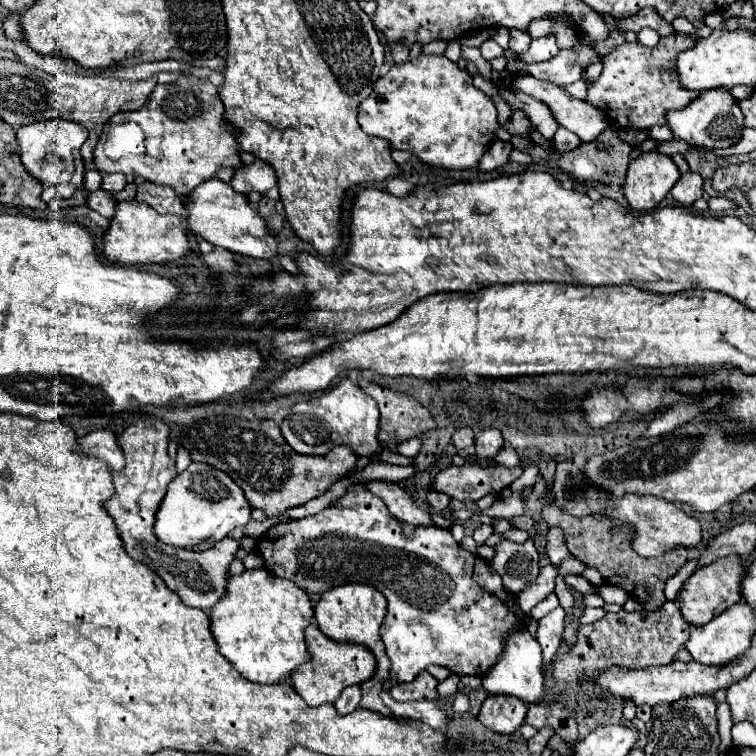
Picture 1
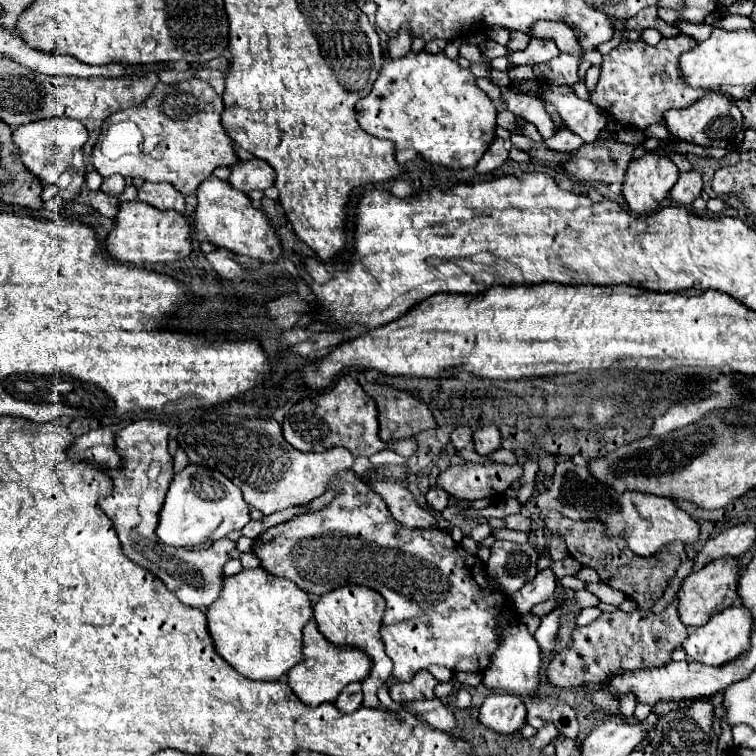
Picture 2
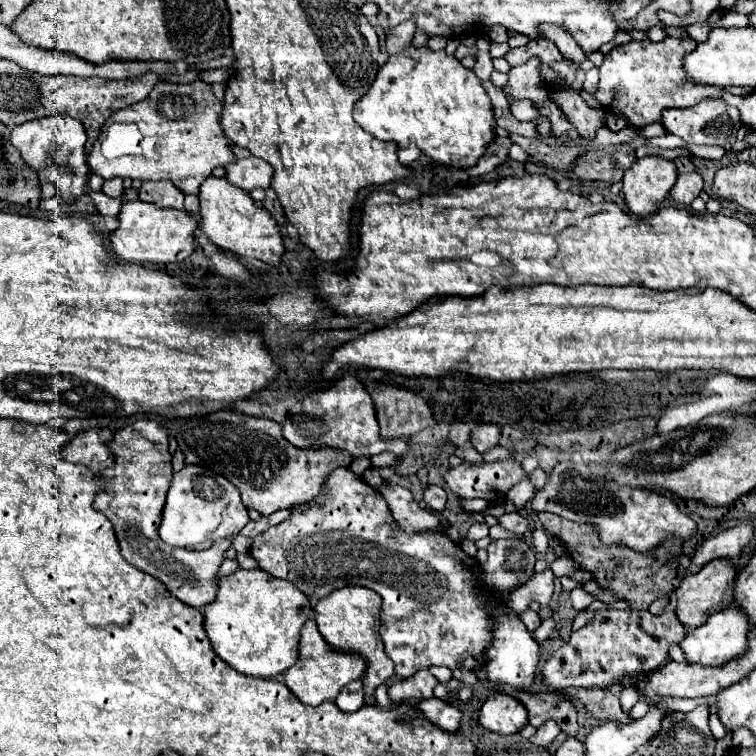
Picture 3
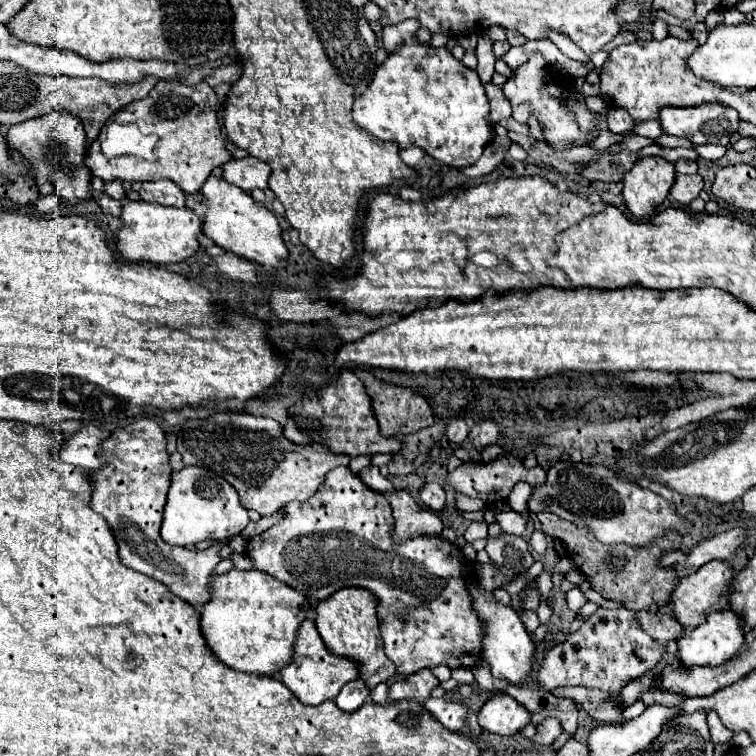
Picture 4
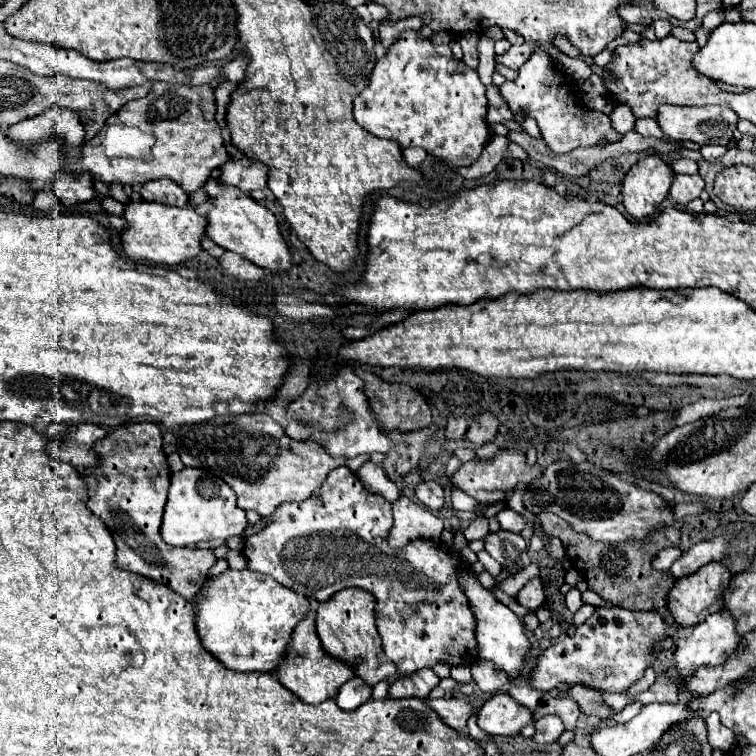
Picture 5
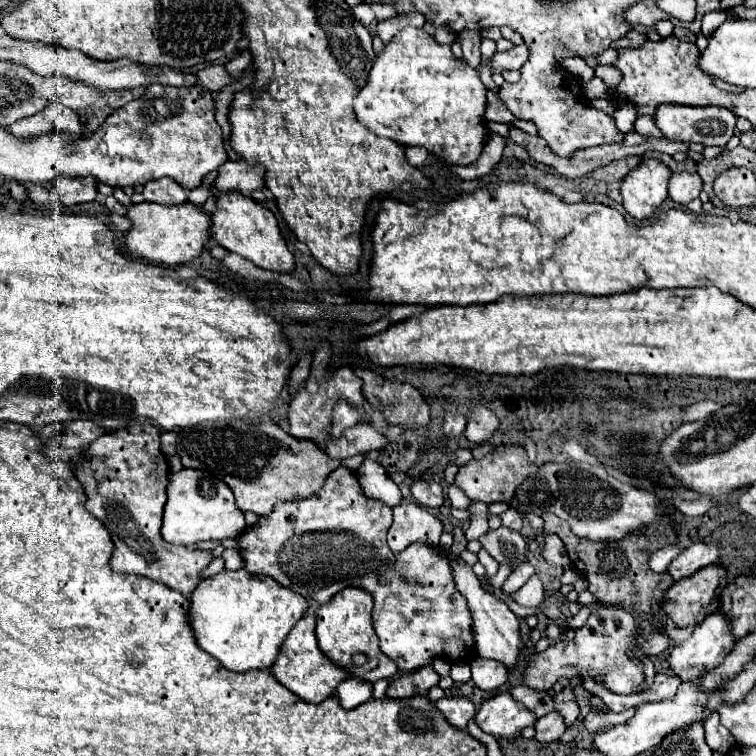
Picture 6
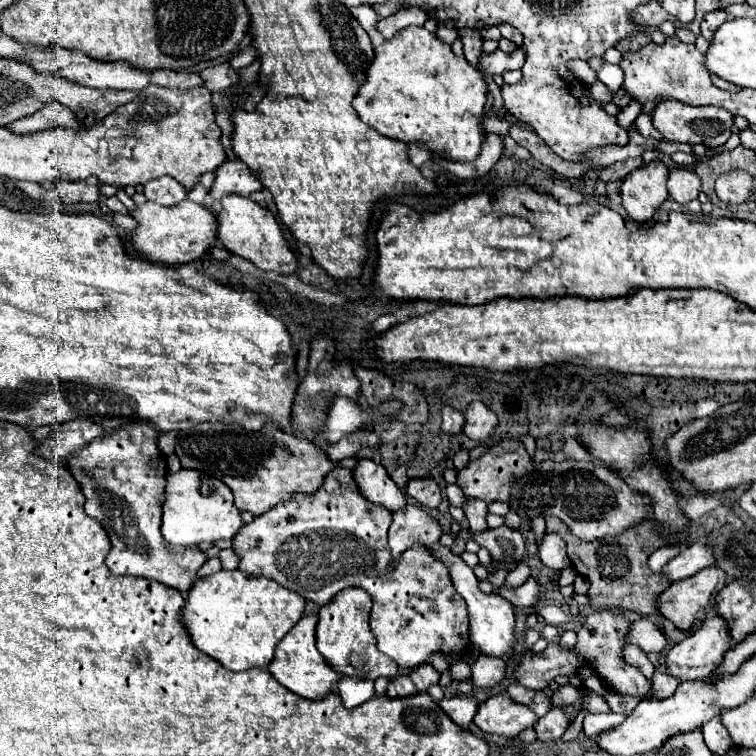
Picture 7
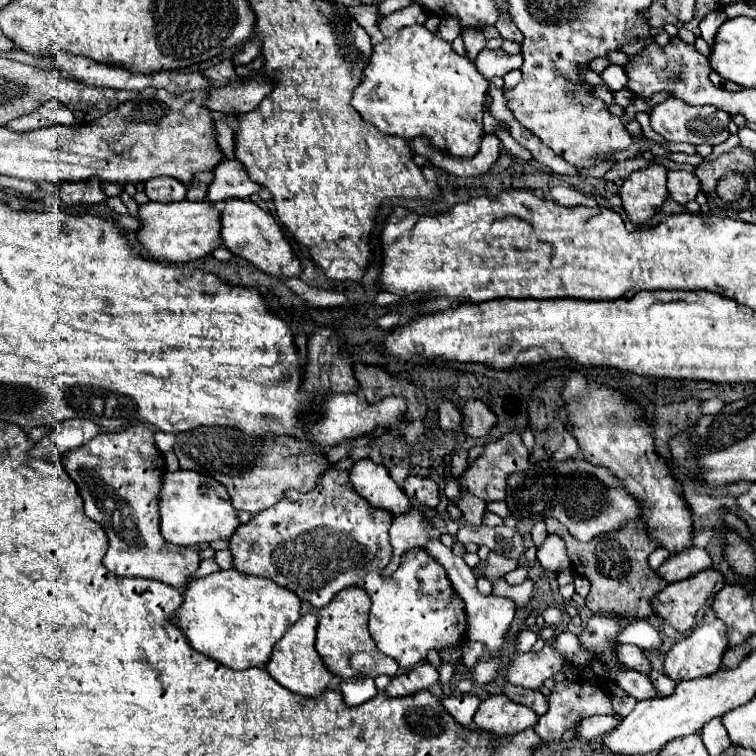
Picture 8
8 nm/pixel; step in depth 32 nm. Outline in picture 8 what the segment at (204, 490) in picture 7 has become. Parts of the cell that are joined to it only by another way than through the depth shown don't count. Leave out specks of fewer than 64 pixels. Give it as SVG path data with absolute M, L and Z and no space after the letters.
M194 470L164 474L164 486L160 490L160 532L166 542L178 546L210 544L220 538L228 540L238 526L238 512L230 502L228 490L220 482Z

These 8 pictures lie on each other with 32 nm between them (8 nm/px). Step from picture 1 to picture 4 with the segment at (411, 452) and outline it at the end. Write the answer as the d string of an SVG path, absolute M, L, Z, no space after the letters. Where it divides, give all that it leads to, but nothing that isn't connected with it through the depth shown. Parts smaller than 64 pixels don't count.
M342 370L338 382L308 392L300 402L288 410L288 422L284 426L284 436L300 446L322 444L334 452L346 452L350 457L374 456L378 452L400 452L400 440L388 440L380 434L378 422L372 410L372 400L366 394L362 380L350 370Z

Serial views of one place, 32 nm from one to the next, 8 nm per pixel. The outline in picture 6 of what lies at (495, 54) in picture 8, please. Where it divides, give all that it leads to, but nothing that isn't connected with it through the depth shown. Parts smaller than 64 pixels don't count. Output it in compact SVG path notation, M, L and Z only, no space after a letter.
M512 46L508 52L496 52L492 56L492 72L502 70L520 70L522 64L528 60L528 46Z

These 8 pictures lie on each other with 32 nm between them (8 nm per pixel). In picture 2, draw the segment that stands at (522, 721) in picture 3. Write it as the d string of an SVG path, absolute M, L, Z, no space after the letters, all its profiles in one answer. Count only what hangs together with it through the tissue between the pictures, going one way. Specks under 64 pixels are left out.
M492 693L484 700L478 720L498 734L512 734L524 726L526 706L512 694Z

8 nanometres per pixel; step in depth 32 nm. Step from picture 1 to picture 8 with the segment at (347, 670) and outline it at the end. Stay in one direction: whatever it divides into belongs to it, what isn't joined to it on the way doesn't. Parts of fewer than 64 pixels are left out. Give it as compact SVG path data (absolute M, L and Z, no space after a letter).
M306 614L302 616L280 640L280 644L274 646L272 650L272 658L266 666L268 674L282 686L286 686L288 690L308 696L308 698L316 698L320 694L324 694L332 684L334 684L334 674L326 668L326 664L322 662L320 654L314 648L314 638L316 638L316 616L314 614Z

